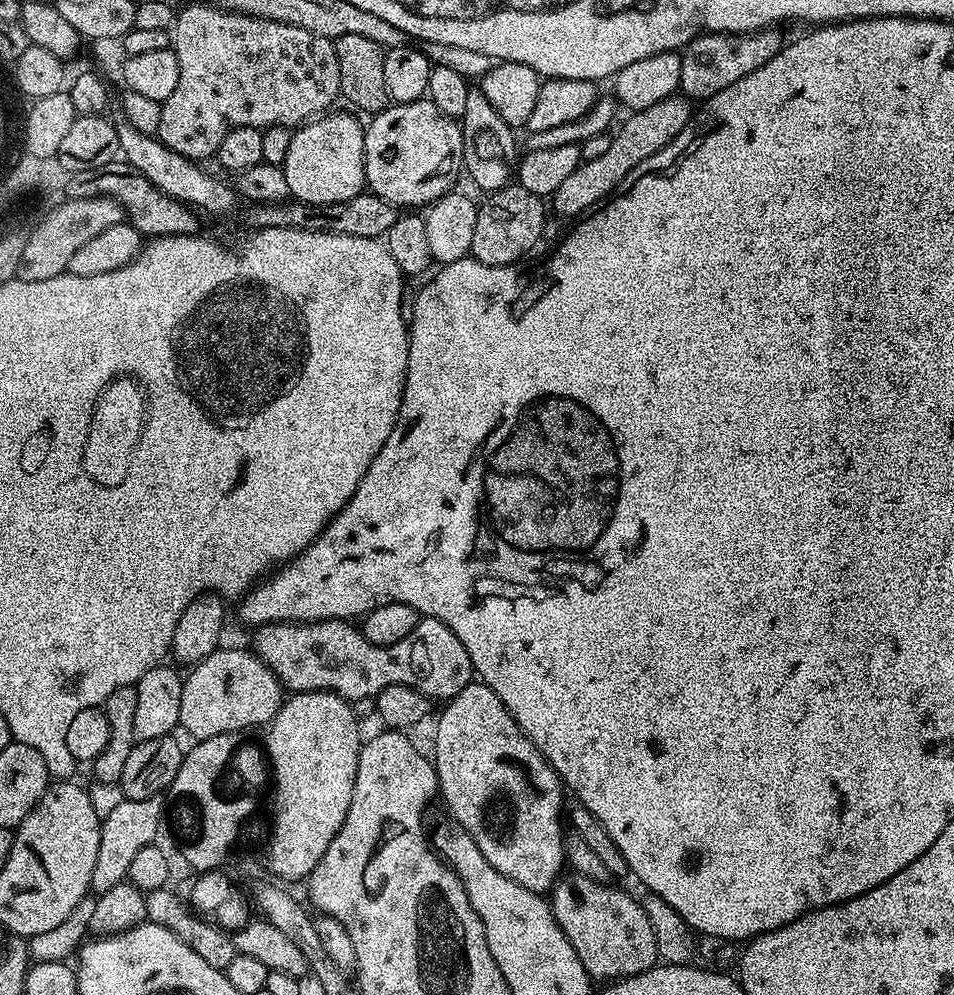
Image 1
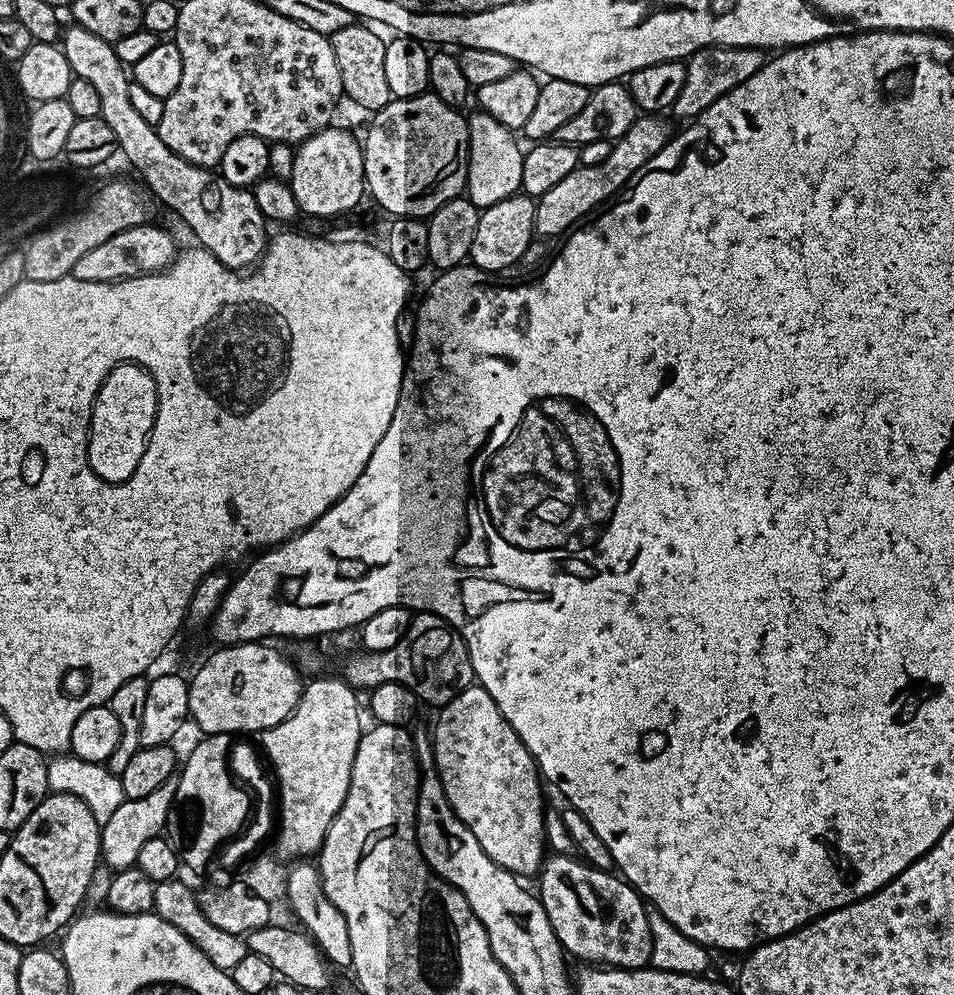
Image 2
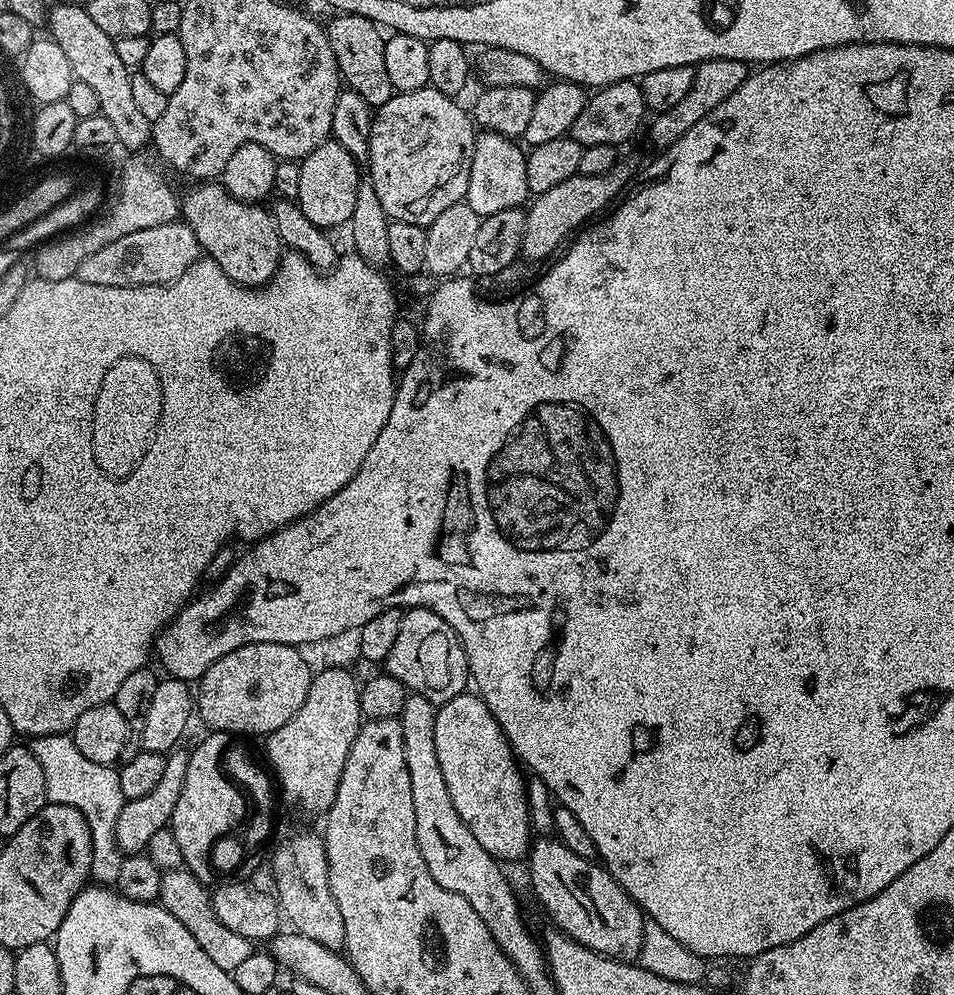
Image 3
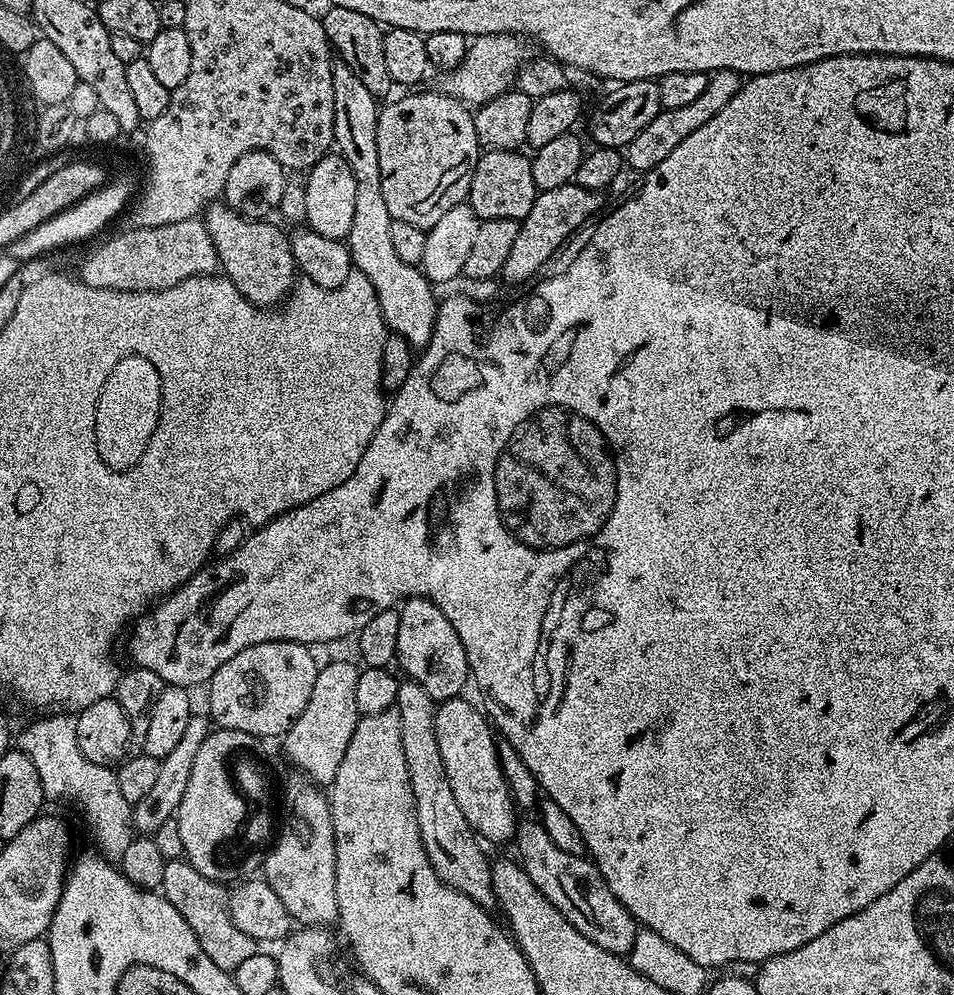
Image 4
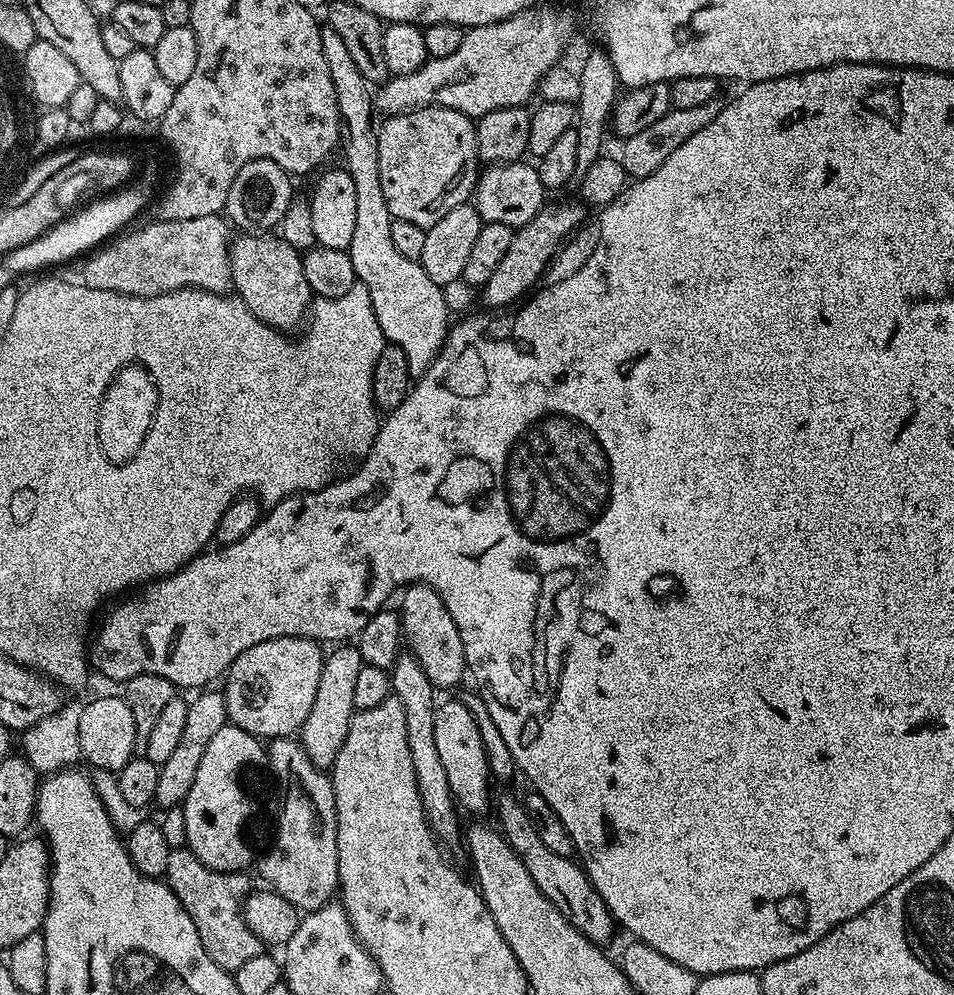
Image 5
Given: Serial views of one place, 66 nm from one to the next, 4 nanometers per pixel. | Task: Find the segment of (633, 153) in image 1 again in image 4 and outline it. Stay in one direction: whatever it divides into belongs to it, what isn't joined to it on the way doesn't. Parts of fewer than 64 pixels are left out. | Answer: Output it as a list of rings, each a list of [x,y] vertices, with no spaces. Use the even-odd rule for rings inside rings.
[[[575,182],[563,184],[554,190],[537,192],[534,206],[530,206],[530,214],[526,214],[526,218],[519,221],[520,229],[518,235],[514,237],[514,247],[510,249],[510,255],[500,271],[502,280],[508,284],[516,284],[515,286],[531,280],[577,232],[601,211],[600,198],[602,198],[600,192],[592,192],[589,188],[578,186]]]

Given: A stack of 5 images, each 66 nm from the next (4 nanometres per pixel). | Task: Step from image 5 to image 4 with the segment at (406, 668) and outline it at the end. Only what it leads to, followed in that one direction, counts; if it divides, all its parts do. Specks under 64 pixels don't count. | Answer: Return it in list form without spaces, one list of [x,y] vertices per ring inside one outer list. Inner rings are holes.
[[[405,679],[398,686],[394,707],[398,722],[402,722],[402,754],[406,754],[406,770],[410,774],[410,790],[414,794],[418,830],[426,858],[430,858],[430,866],[434,866],[442,882],[466,894],[478,906],[495,909],[496,894],[492,889],[489,857],[484,857],[480,849],[481,841],[466,822],[466,814],[462,814],[458,801],[454,799],[454,790],[450,790],[450,778],[446,778],[446,766],[438,750],[438,734],[434,730],[437,701],[432,700],[418,682]]]

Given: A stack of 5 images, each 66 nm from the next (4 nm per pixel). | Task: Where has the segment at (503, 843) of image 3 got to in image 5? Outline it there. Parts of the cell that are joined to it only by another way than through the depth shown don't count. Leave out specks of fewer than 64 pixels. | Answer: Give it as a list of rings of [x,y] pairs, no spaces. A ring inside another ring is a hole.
[[[459,699],[437,703],[434,714],[434,742],[438,745],[438,755],[442,767],[446,769],[446,782],[450,782],[452,797],[461,809],[468,812],[489,811],[488,782],[490,773],[486,754],[482,750],[482,734],[478,734],[478,722],[474,722],[474,714],[466,710]]]

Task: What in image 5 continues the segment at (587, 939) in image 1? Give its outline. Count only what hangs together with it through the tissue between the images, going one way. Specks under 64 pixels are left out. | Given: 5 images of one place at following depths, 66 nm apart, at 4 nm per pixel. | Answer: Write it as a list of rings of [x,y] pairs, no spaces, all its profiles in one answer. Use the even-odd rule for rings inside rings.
[[[504,790],[500,797],[495,797],[494,812],[496,808],[496,820],[498,831],[506,838],[506,842],[522,858],[522,866],[526,866],[526,871],[530,873],[530,878],[534,878],[534,886],[558,906],[558,910],[574,927],[586,938],[590,938],[595,944],[607,945],[607,940],[611,938],[612,931],[617,931],[618,925],[612,919],[610,910],[606,902],[602,902],[602,894],[594,890],[590,878],[584,872],[583,867],[573,857],[554,854],[551,850],[546,850],[542,843],[542,838],[538,838],[538,833],[534,830],[534,825],[530,823],[530,818],[524,813],[523,807],[514,797]]]

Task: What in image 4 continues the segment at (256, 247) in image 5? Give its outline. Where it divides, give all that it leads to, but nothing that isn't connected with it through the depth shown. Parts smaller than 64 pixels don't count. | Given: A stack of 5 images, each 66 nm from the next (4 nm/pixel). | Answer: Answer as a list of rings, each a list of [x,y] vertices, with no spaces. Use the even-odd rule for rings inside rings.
[[[223,202],[209,204],[203,221],[214,242],[219,267],[230,283],[260,308],[279,305],[298,279],[289,233],[284,233],[285,229],[279,223],[271,224],[271,219],[251,220],[240,216]]]

